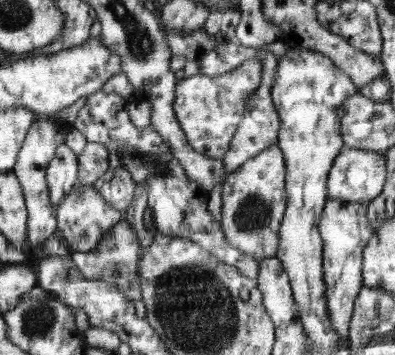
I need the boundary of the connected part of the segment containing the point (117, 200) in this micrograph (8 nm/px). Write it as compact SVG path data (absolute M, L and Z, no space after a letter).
M117 166L104 173L92 186L105 197L108 204L124 213L134 198L136 183L124 166Z

